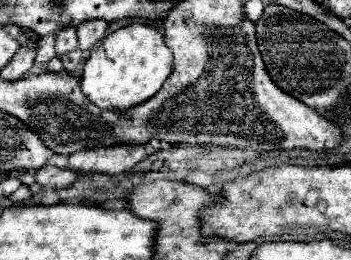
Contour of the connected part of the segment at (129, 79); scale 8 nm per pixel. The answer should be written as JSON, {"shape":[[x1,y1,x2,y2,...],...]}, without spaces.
{"shape":[[128,23,114,33,106,35,102,45,92,51,84,65,80,79,84,95,102,109,128,109,150,99,172,71,172,51,168,49,164,35,142,23]]}

